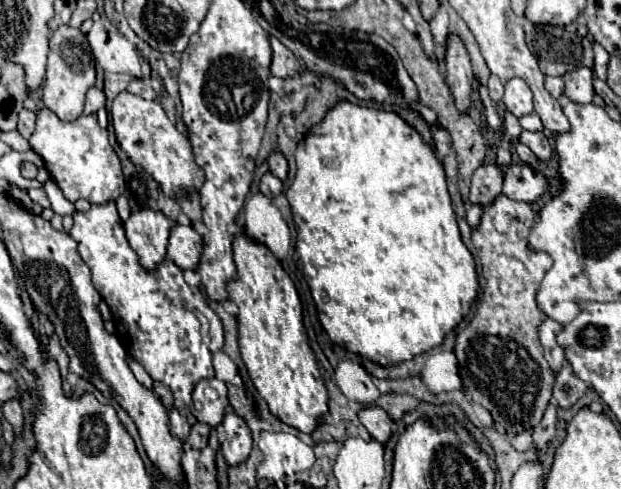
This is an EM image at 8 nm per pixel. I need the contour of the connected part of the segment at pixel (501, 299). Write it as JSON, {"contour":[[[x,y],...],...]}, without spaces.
{"contour":[[[503,194],[497,196],[497,204],[493,204],[489,212],[483,212],[481,224],[477,230],[473,230],[471,240],[481,258],[483,276],[487,284],[485,284],[483,298],[481,298],[481,304],[473,320],[463,330],[461,338],[457,338],[455,350],[453,350],[457,356],[457,366],[459,366],[459,376],[463,380],[463,388],[469,392],[471,400],[483,406],[493,416],[493,420],[499,422],[507,432],[515,432],[515,434],[521,434],[523,430],[533,430],[541,422],[543,412],[551,400],[551,388],[555,382],[555,372],[551,370],[549,362],[543,358],[543,346],[537,336],[539,324],[547,316],[535,304],[539,282],[553,262],[547,254],[529,250],[529,230],[535,218],[537,216],[531,204],[509,200]]]}

